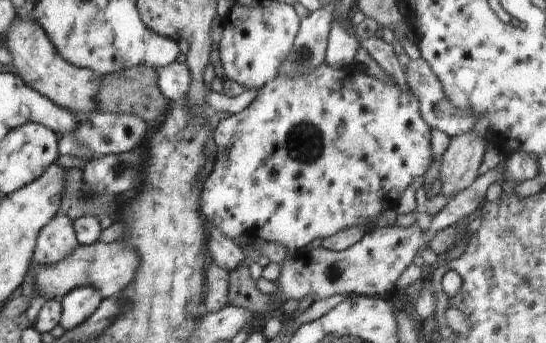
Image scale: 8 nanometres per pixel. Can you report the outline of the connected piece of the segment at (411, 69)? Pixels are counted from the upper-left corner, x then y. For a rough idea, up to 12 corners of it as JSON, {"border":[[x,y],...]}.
{"border":[[419,56],[403,71],[423,121],[454,138],[479,118],[445,97]]}

